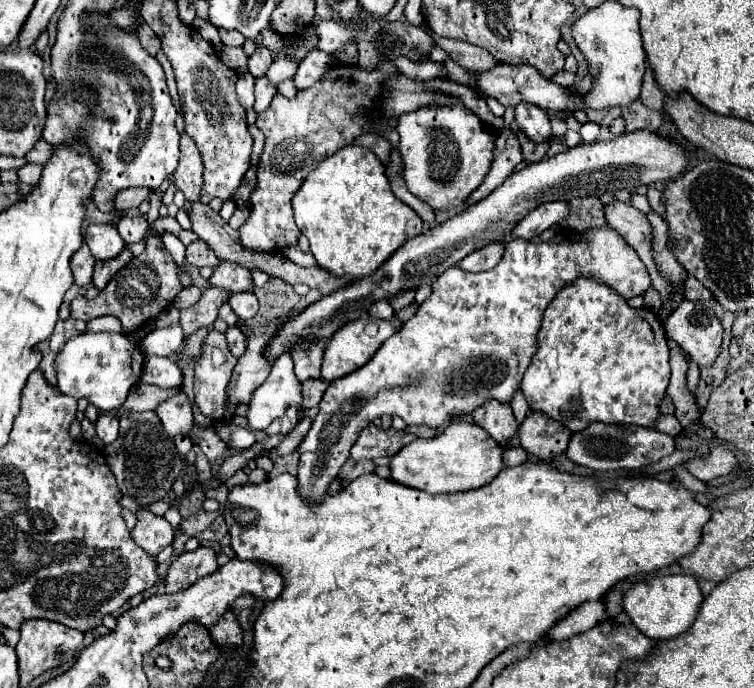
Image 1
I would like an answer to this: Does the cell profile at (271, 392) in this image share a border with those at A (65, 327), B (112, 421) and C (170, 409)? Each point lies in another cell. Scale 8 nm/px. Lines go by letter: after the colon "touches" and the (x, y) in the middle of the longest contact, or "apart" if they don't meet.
A: apart
B: apart
C: apart

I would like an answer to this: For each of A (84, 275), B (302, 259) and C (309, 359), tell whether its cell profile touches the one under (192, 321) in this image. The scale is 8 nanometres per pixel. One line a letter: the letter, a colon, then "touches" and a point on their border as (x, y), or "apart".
A: apart
B: apart
C: apart

